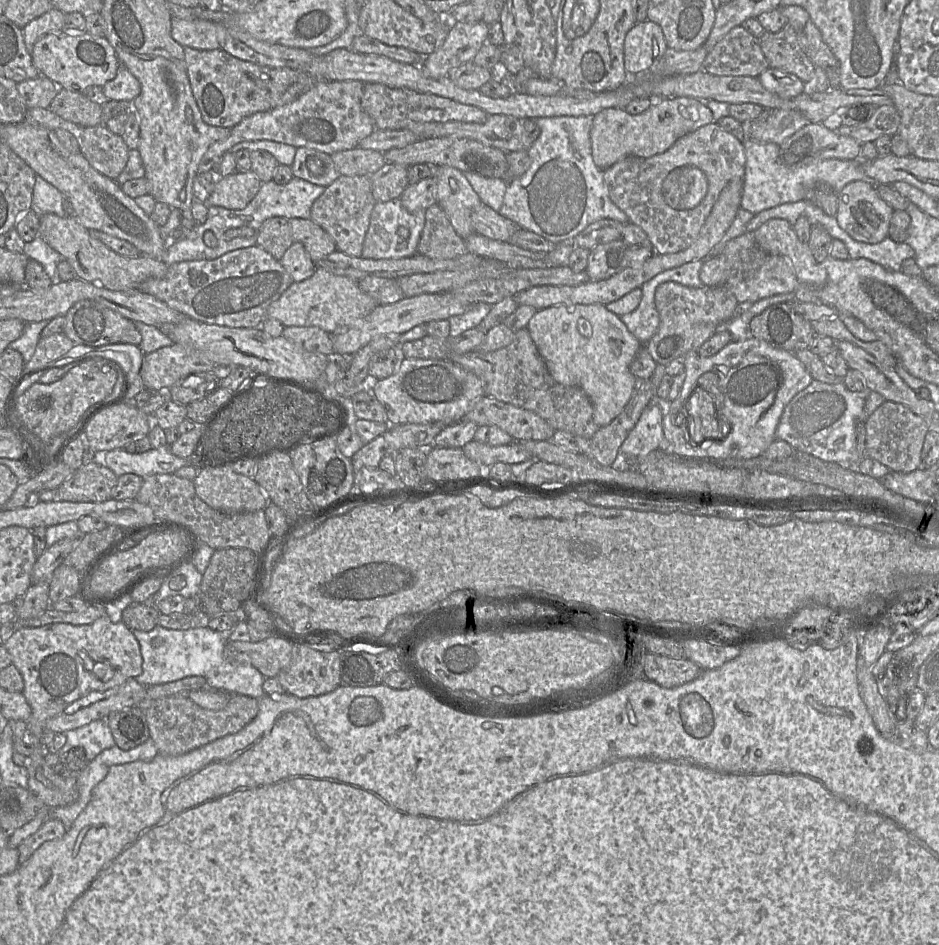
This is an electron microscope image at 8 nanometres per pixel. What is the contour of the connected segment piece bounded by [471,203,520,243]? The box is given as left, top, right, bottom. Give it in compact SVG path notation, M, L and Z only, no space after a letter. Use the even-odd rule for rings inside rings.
M481 204L471 215L474 232L492 240L508 242L519 226L486 204Z

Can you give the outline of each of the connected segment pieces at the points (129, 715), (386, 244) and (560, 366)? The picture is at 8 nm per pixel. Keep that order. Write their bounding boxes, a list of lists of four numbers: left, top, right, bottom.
[[107,707,150,750],[361,198,425,259],[526,304,642,427]]

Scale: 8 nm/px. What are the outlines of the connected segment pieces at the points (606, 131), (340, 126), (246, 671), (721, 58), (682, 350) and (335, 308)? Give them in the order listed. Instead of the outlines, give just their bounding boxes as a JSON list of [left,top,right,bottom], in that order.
[[591,97,714,171],[198,81,377,174],[132,625,266,699],[702,26,768,77],[646,282,738,366],[266,267,377,334]]

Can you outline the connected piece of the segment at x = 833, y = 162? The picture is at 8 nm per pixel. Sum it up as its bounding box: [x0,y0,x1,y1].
[741,141,876,214]

